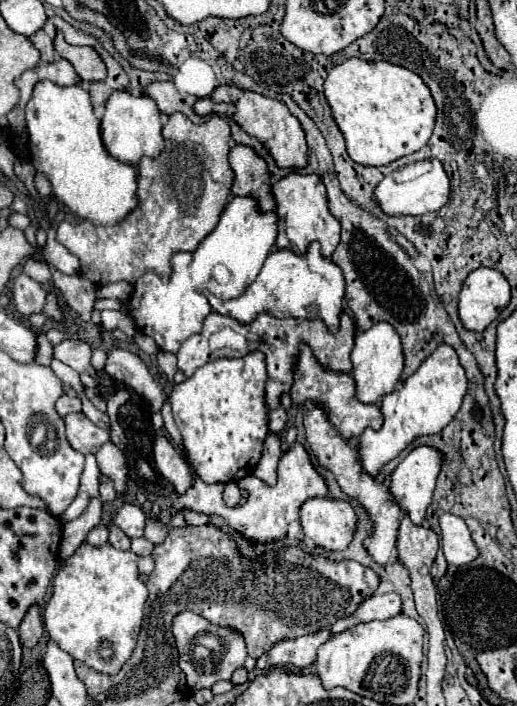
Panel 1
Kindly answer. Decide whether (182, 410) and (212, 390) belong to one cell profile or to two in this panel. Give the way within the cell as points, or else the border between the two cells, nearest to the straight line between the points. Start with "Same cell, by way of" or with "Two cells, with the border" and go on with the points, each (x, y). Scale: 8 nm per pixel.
Same cell, by way of (196, 402)

